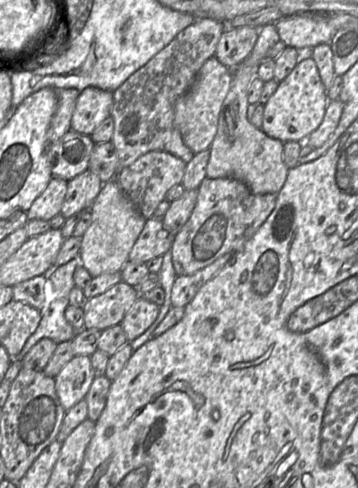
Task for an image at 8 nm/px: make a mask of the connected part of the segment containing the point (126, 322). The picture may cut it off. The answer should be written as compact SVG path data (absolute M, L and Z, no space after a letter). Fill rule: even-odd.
M139 296L126 313L120 325L125 331L128 342L144 333L157 319L159 306Z

